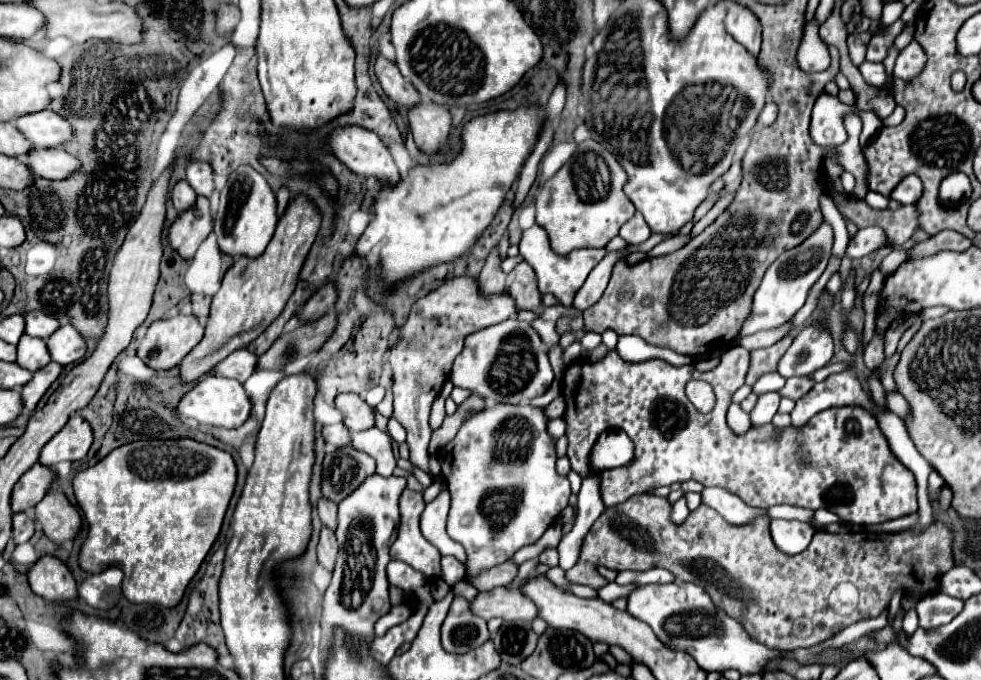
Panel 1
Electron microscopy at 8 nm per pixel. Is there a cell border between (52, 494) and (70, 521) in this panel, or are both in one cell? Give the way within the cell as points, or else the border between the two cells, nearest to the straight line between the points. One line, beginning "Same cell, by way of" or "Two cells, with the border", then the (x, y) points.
Same cell, by way of (57, 508)

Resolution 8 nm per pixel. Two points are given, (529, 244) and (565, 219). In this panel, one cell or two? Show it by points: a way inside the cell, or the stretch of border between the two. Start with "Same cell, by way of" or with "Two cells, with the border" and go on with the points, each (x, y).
Two cells, with the border (537, 223), (548, 233), (552, 250), (560, 256), (567, 256), (574, 250), (588, 248), (605, 249)

